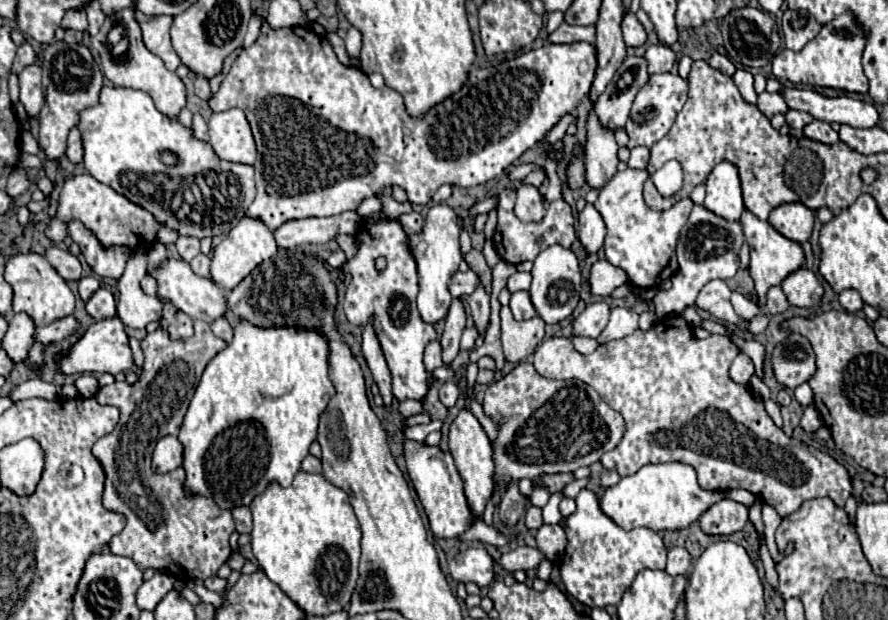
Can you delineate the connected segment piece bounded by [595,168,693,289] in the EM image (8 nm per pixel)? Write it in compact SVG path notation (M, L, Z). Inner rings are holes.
M646 169L617 171L603 187L601 197L595 201L595 209L603 215L607 225L607 237L603 245L605 257L615 267L621 267L627 273L629 283L637 289L651 289L661 283L661 275L665 279L667 273L673 273L665 269L669 267L671 259L675 259L679 231L693 209L693 201L679 201L663 213L649 209L643 201L643 185L648 177Z

